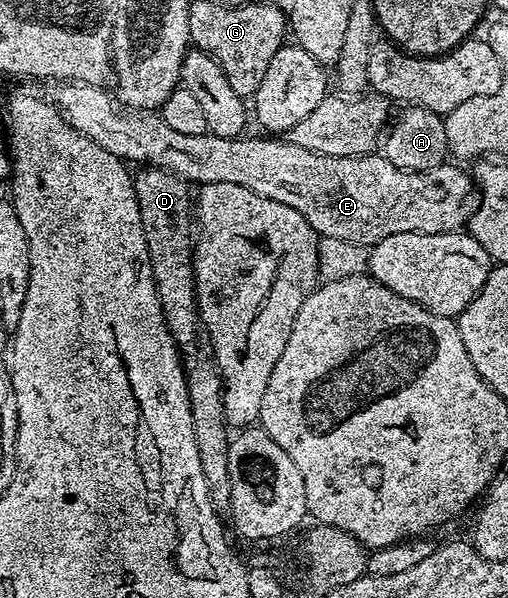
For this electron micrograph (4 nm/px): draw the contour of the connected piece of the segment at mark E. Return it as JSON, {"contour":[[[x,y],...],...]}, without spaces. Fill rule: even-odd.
{"contour":[[[68,81],[57,86],[58,98],[56,104],[58,112],[72,127],[76,127],[76,131],[80,131],[80,135],[88,135],[88,139],[92,139],[92,143],[96,143],[100,147],[104,147],[104,151],[108,151],[112,155],[122,158],[127,163],[133,161],[146,161],[147,166],[157,167],[159,169],[167,169],[169,173],[174,173],[177,177],[181,177],[187,183],[195,183],[199,186],[208,183],[236,183],[236,187],[248,187],[248,191],[256,191],[256,195],[264,195],[264,199],[272,199],[276,203],[284,203],[288,207],[292,207],[296,211],[300,211],[300,215],[304,215],[306,222],[314,228],[314,232],[323,237],[332,237],[334,239],[344,239],[345,241],[354,241],[357,245],[371,246],[376,244],[380,239],[384,239],[388,235],[400,235],[404,231],[412,231],[413,233],[452,233],[463,228],[464,222],[467,220],[467,210],[462,210],[466,205],[466,196],[472,193],[472,177],[469,172],[466,173],[458,165],[450,165],[451,163],[443,163],[432,167],[423,173],[417,173],[411,169],[401,169],[392,164],[385,157],[377,152],[364,153],[361,157],[333,157],[332,155],[320,155],[316,151],[308,151],[304,147],[298,147],[296,143],[292,143],[288,139],[279,139],[274,135],[261,135],[262,137],[250,137],[251,135],[243,135],[240,137],[221,137],[215,133],[207,131],[204,135],[184,135],[180,131],[168,127],[168,123],[162,121],[161,112],[152,109],[143,109],[135,107],[133,104],[127,103],[117,96],[105,93],[102,85],[89,85],[83,81]]]}

